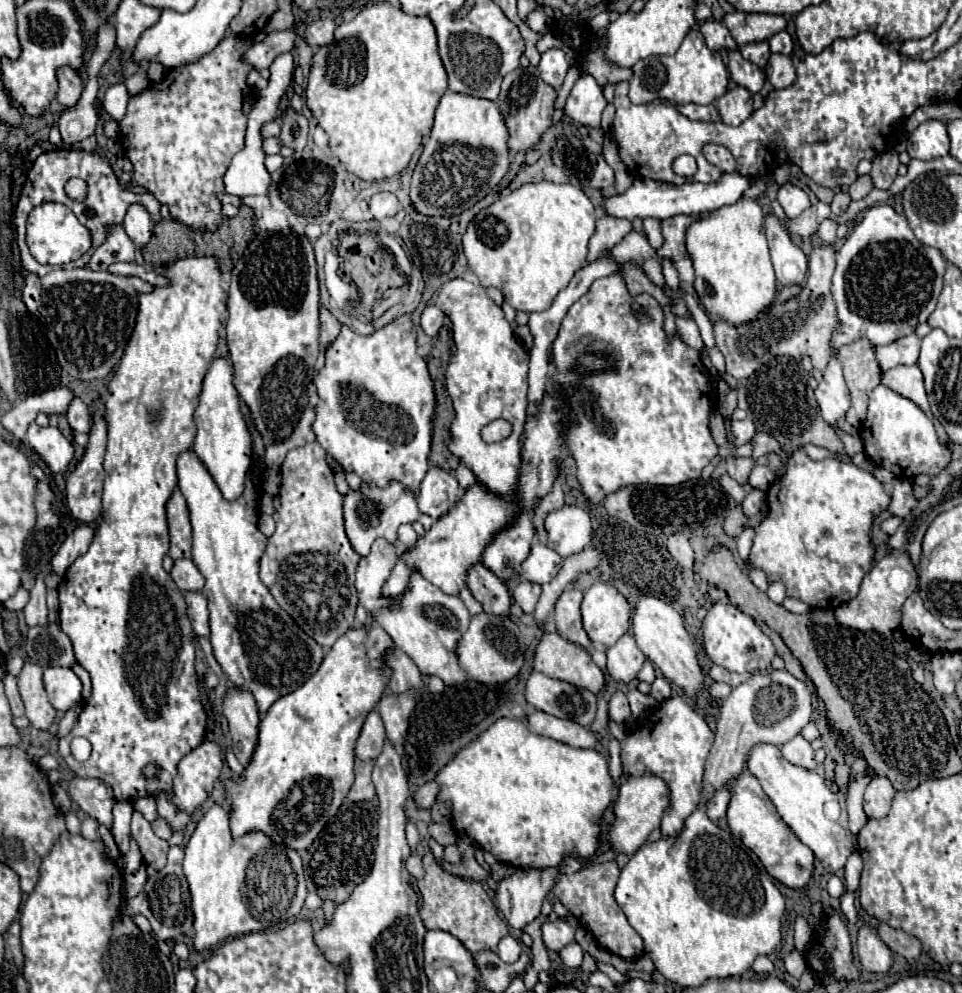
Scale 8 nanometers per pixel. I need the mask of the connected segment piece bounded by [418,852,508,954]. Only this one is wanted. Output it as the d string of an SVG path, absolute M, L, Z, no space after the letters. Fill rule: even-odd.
M428 852L424 858L424 868L426 876L424 880L418 882L418 892L422 896L422 908L420 908L420 918L428 930L444 930L456 936L468 952L476 950L494 950L498 942L508 934L508 924L500 916L496 904L492 898L486 894L482 884L474 880L464 880L460 876L448 874Z

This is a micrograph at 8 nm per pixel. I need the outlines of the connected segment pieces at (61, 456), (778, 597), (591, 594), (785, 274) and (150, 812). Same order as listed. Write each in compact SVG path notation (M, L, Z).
M32 422L26 430L28 446L42 456L42 460L50 466L52 472L66 472L68 464L74 456L72 442L62 436L58 428L42 428L36 422Z
M776 580L776 582L770 582L770 586L768 586L766 594L768 594L768 598L770 598L770 600L774 600L774 602L782 602L782 600L784 600L784 596L786 596L784 584L782 584L780 580Z
M596 582L584 592L582 622L594 644L602 644L604 648L614 646L616 640L628 632L630 614L630 604L610 584Z
M766 214L766 238L770 246L772 264L780 284L802 284L808 264L804 252L790 240L786 228L774 214Z
M150 796L136 798L136 800L134 800L134 808L136 808L136 810L140 810L140 812L146 816L146 820L148 820L148 822L152 822L152 818L156 818L156 816L158 816L158 812L156 812L156 804L154 804L154 800L152 800Z

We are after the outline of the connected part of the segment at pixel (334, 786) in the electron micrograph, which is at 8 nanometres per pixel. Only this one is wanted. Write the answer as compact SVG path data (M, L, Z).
M360 626L348 630L336 640L324 656L318 672L306 680L298 690L278 698L258 724L258 744L248 766L240 776L224 784L230 798L230 832L240 838L250 832L264 832L272 842L284 844L292 850L306 850L322 832L326 822L338 812L354 782L354 744L360 736L360 726L368 712L380 700L388 684L388 670L384 670L384 652L394 642L376 626Z

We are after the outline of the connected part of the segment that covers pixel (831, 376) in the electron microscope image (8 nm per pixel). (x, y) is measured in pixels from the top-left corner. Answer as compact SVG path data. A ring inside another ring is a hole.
M830 360L828 368L824 370L824 380L816 388L816 400L820 404L824 420L830 426L834 426L834 422L846 414L850 406L850 394L836 360Z

